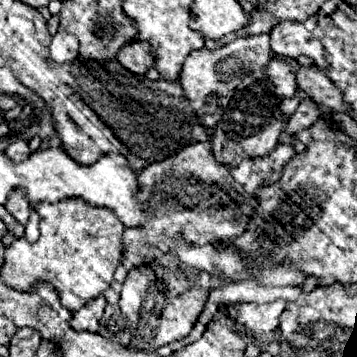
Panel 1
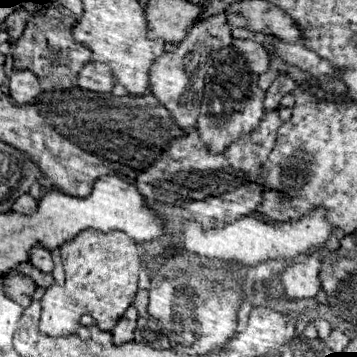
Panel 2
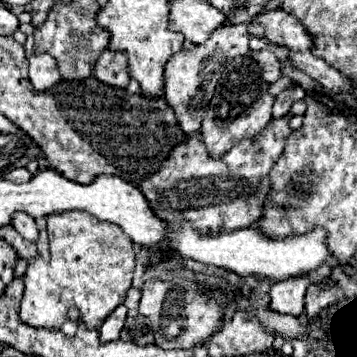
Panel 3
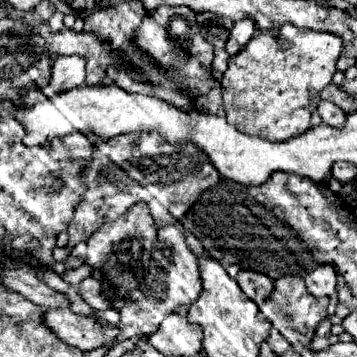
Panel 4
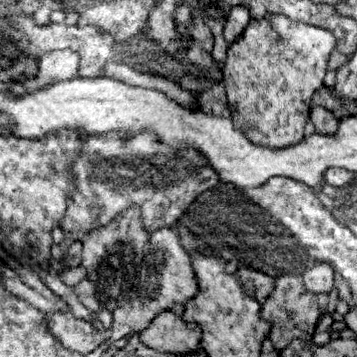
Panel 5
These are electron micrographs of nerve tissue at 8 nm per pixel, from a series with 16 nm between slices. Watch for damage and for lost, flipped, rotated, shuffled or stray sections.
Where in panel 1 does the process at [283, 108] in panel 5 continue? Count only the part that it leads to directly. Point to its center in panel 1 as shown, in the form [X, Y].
[80, 244]

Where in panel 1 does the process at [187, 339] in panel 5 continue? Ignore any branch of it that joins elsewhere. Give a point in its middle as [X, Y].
[215, 12]

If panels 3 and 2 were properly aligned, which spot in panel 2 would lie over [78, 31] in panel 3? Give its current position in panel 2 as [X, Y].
[56, 46]

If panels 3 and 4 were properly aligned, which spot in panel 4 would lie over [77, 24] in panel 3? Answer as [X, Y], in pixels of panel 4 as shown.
[286, 326]

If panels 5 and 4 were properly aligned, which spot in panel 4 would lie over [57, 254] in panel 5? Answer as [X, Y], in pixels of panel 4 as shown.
[59, 256]

